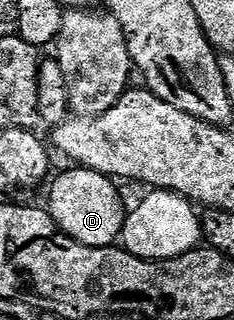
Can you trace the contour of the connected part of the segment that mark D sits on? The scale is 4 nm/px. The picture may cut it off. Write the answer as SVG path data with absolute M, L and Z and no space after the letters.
M78 166L68 169L50 181L52 184L49 188L49 200L45 202L47 211L55 225L67 237L81 245L94 248L112 247L121 237L127 215L127 208L114 185L116 183L99 171Z

